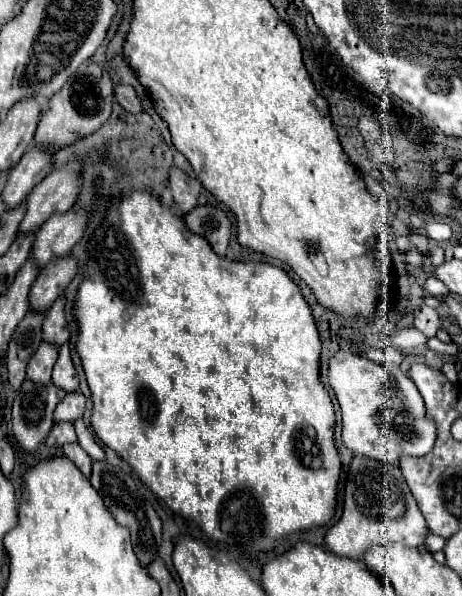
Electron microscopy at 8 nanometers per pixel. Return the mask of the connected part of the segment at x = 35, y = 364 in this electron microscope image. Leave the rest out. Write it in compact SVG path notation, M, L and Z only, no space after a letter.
M41 343L37 353L29 359L29 365L27 365L27 377L35 383L35 385L41 385L41 387L47 387L51 383L51 369L53 369L53 363L57 359L57 347L49 345L49 343Z

